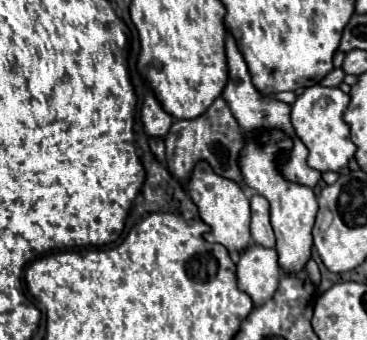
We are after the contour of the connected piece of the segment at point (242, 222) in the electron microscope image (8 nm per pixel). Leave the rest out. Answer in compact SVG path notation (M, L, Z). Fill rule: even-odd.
M199 161L185 183L185 189L191 197L191 201L197 205L201 219L211 227L211 233L205 235L209 243L219 243L227 251L243 251L251 243L251 233L249 233L249 221L251 221L251 211L249 211L249 199L245 191L241 189L239 183L219 177L209 163Z

